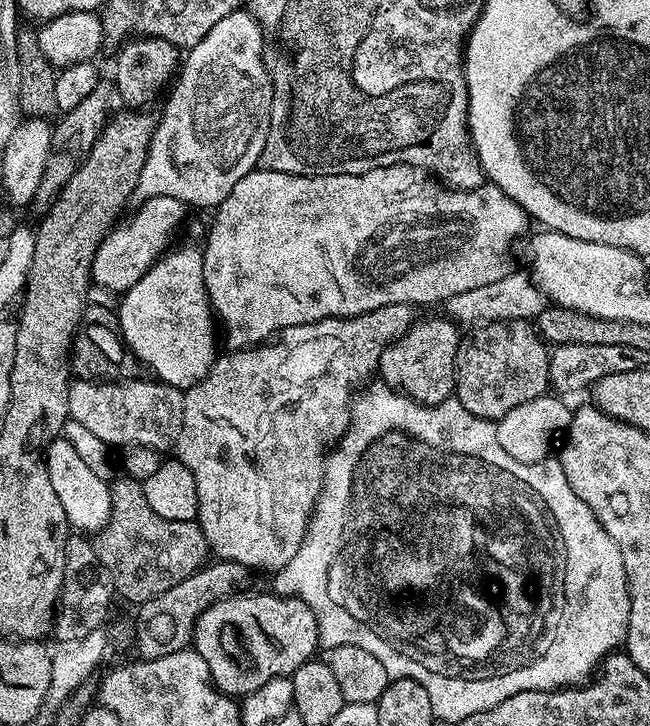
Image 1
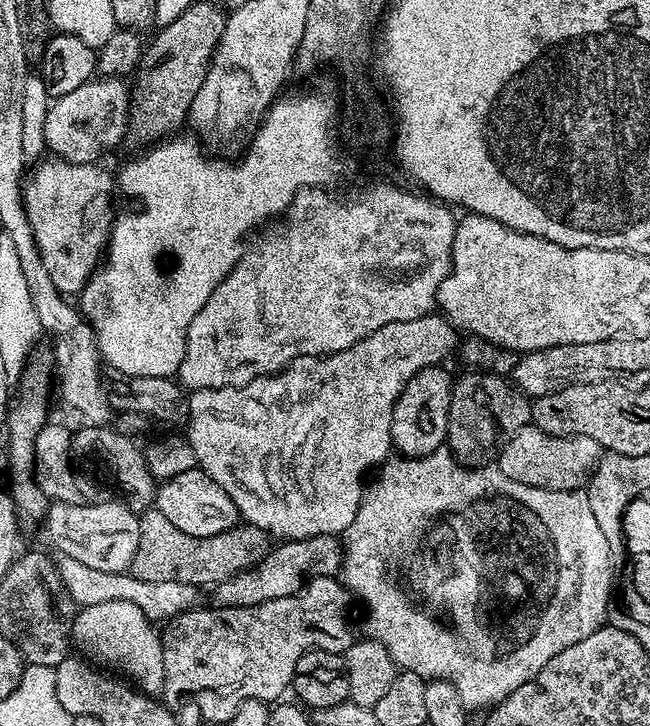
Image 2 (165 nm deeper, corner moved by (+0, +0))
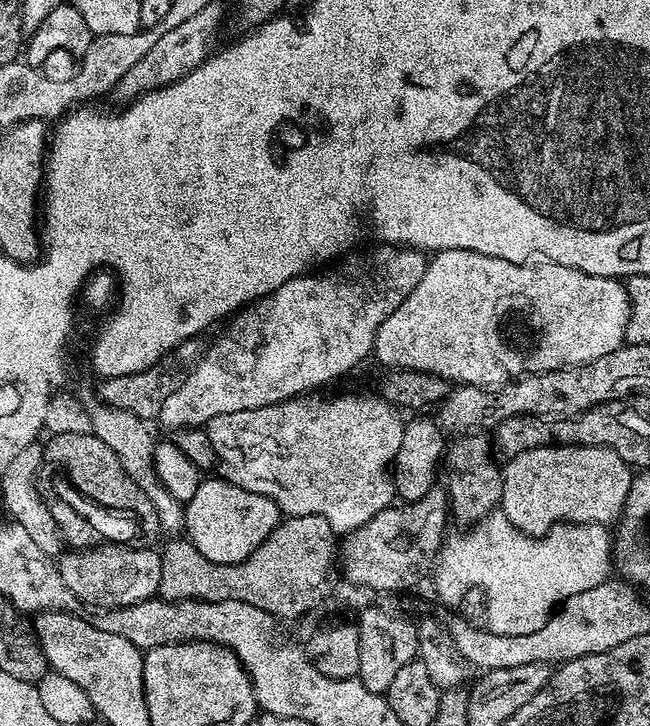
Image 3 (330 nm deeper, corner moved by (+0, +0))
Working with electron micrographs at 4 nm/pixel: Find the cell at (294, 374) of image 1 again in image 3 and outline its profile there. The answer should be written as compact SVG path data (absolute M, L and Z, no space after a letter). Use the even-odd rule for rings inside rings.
M348 392L333 400L320 395L324 394L305 394L254 410L218 414L206 425L206 431L217 461L228 467L232 483L268 496L284 516L318 514L330 522L333 532L347 534L393 503L392 466L398 446L402 446L405 421L379 394Z

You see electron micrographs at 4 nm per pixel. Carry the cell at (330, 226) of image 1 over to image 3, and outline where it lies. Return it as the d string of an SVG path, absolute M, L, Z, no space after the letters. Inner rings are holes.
M395 244L372 247L376 248L361 256L345 255L332 266L337 268L329 267L324 270L329 272L321 276L305 274L290 278L290 282L282 282L278 290L237 311L227 321L228 329L212 345L208 344L203 349L181 386L162 404L159 422L175 430L206 426L218 414L254 410L323 389L320 388L323 384L346 375L367 356L369 359L373 355L372 347L382 322L386 322L386 318L390 318L390 314L394 314L394 310L406 302L410 290L422 282L422 274L429 262L429 257L418 248Z

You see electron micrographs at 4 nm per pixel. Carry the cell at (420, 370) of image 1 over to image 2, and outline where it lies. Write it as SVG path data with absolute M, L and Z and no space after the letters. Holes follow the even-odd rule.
M444 366L418 370L418 374L414 374L410 382L406 382L392 411L392 446L401 457L429 456L445 443L453 383L454 376L451 376Z

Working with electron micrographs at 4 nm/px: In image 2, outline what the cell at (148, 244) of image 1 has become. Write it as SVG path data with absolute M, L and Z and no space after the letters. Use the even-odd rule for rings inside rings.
M44 158L31 169L23 185L26 218L30 218L30 230L34 230L38 254L42 254L50 282L68 298L82 291L101 267L114 223L114 176L100 167L99 163L72 164L69 160Z

